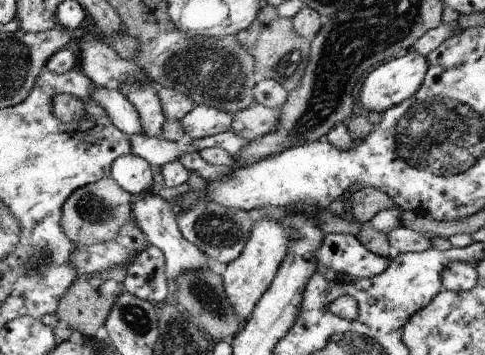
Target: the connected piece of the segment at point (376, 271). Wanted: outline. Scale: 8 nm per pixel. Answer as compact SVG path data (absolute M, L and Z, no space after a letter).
M325 233L323 246L317 251L317 268L332 268L350 278L372 278L384 272L392 257L370 252L352 234Z

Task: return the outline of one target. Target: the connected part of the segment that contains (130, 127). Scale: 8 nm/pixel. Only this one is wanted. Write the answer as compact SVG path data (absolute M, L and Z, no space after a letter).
M96 85L91 92L91 98L107 112L113 124L129 138L143 133L138 111L119 90Z

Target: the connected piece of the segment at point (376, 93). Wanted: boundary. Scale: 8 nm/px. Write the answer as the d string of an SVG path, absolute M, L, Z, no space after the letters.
M411 50L406 56L398 60L390 60L382 68L376 68L369 78L364 80L359 100L368 112L386 112L389 108L396 107L411 96L417 94L424 83L426 71L429 70L427 57Z

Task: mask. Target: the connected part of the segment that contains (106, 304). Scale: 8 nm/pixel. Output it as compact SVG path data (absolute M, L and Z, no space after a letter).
M84 275L78 276L62 295L55 313L61 325L71 328L76 335L94 337L109 318L115 297L116 294L113 294L112 298L104 298L92 282L84 280Z

